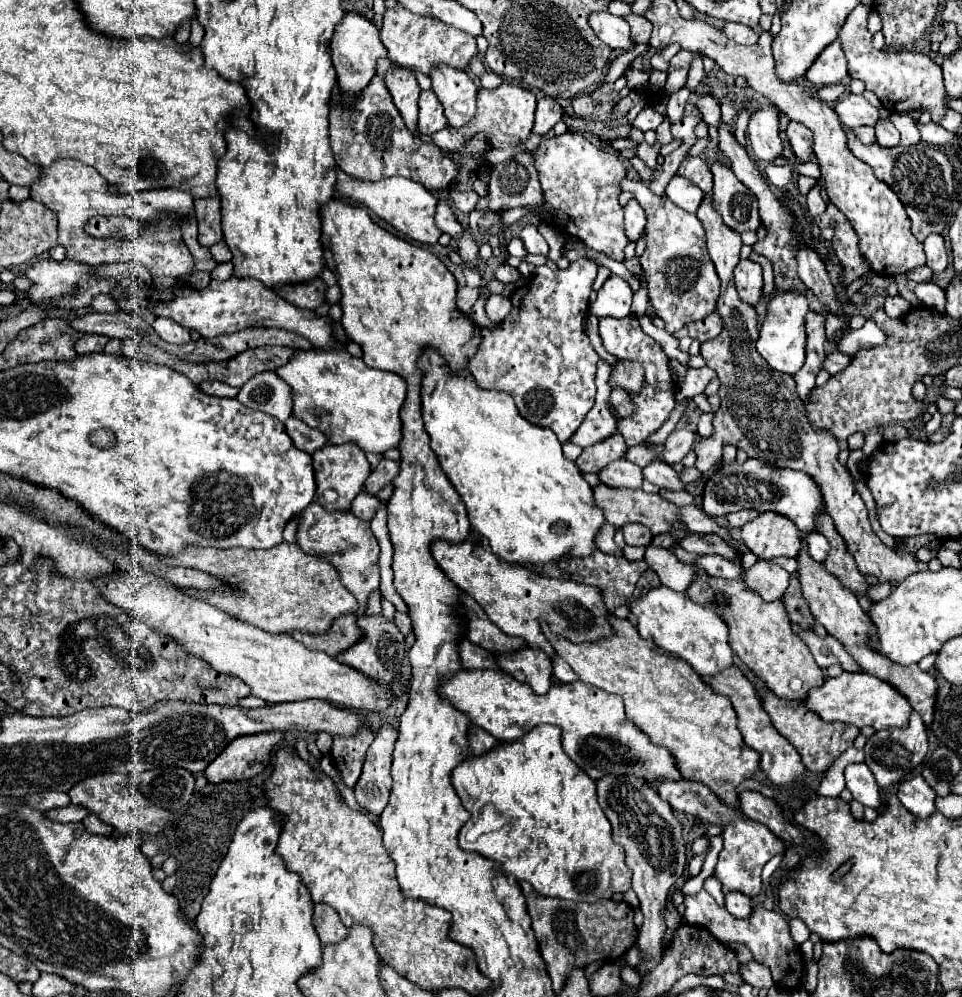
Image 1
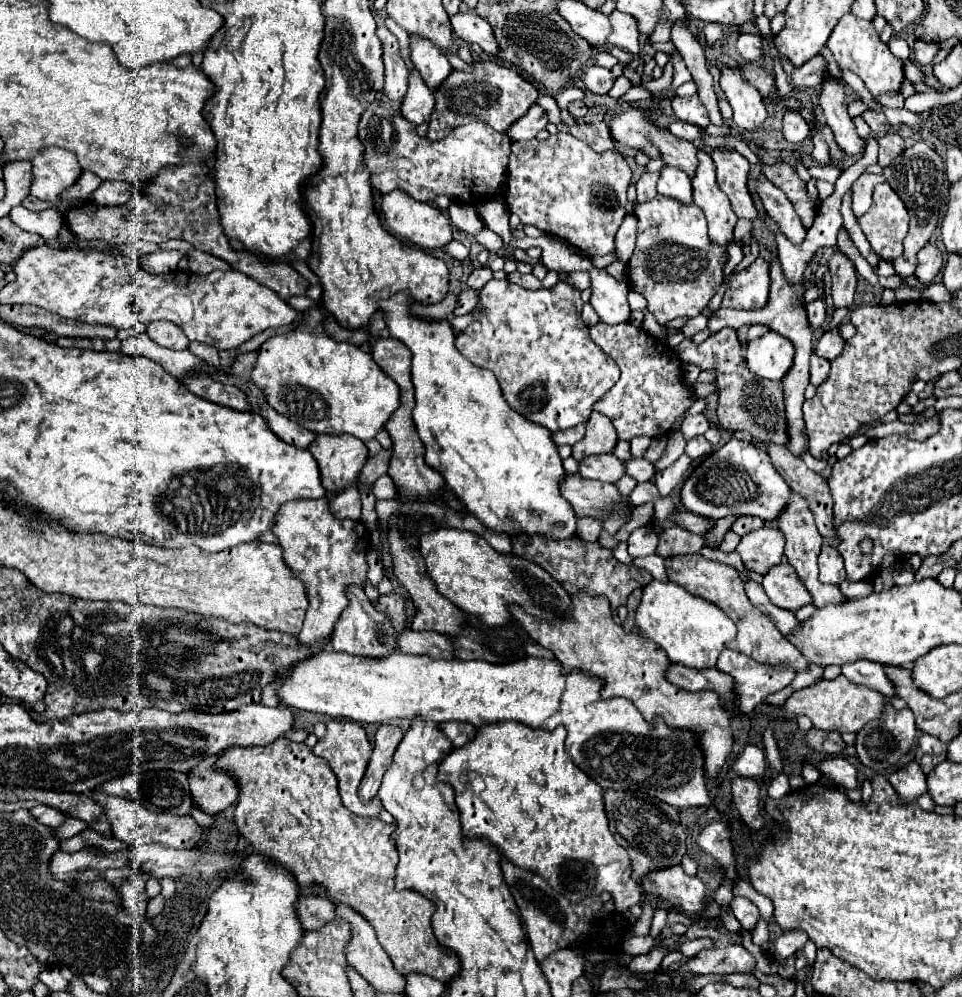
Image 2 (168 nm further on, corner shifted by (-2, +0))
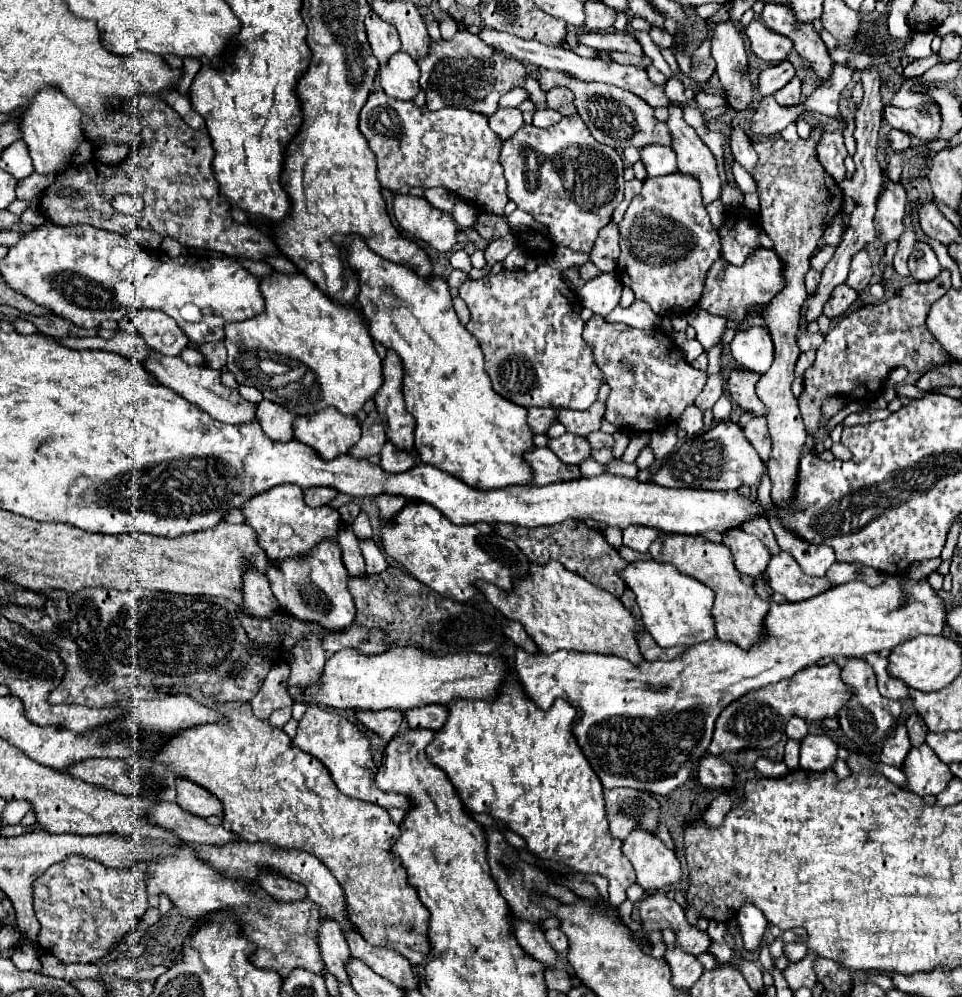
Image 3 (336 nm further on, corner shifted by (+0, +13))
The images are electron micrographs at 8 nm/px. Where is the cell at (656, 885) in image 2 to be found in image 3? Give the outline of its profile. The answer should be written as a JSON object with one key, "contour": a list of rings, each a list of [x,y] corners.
{"contour":[[[633,829],[633,833],[623,839],[621,851],[635,867],[637,883],[645,891],[657,891],[667,885],[675,885],[683,877],[677,855],[645,829]]]}

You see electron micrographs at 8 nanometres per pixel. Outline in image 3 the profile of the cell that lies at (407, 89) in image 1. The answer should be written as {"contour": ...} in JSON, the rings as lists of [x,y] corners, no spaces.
{"contour":[[[369,13],[365,17],[365,31],[369,37],[369,45],[373,47],[375,57],[379,59],[381,65],[385,65],[385,61],[399,51],[399,37],[397,37],[397,29],[393,29],[393,25],[389,25],[387,21],[383,21],[381,17],[377,17],[377,13]]]}

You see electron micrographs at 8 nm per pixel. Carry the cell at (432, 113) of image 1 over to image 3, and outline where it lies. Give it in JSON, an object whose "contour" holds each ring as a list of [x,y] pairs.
{"contour":[[[403,51],[379,67],[379,83],[389,97],[411,101],[419,93],[419,67]]]}

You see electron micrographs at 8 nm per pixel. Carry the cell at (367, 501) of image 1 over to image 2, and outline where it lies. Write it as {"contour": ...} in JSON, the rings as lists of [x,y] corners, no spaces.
{"contour":[[[349,486],[341,494],[337,494],[331,500],[331,512],[337,518],[349,518],[349,520],[361,520],[361,496],[357,486]]]}

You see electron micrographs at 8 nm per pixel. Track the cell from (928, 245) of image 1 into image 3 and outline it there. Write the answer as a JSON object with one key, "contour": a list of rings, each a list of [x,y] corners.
{"contour":[[[915,243],[911,255],[909,255],[909,271],[915,281],[933,281],[937,273],[943,271],[939,265],[935,251],[927,243]]]}

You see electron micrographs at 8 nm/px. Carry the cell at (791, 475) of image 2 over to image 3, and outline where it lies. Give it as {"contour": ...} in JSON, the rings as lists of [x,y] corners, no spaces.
{"contour":[[[753,417],[751,421],[747,421],[743,425],[743,433],[745,433],[747,441],[757,449],[759,457],[763,461],[767,461],[769,453],[771,453],[771,441],[769,441],[769,429],[767,429],[765,417]]]}

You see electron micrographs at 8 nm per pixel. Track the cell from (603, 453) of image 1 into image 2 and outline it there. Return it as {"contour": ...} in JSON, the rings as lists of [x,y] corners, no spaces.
{"contour":[[[593,412],[591,418],[587,420],[585,438],[573,446],[573,458],[581,462],[581,458],[587,458],[587,456],[609,454],[613,452],[617,440],[619,438],[615,434],[615,426],[609,422],[609,418],[605,418],[599,412]]]}

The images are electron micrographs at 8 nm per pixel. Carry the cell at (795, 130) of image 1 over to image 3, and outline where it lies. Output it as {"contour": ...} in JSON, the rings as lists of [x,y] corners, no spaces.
{"contour":[[[793,77],[785,87],[781,87],[775,93],[775,99],[779,105],[797,105],[801,103],[801,81],[799,77]]]}

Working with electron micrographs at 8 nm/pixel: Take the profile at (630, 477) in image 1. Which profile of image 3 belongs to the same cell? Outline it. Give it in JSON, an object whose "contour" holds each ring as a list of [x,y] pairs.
{"contour":[[[565,433],[557,439],[549,439],[547,447],[559,457],[561,463],[567,463],[567,465],[579,465],[583,459],[589,457],[589,451],[591,451],[587,439],[573,433]]]}

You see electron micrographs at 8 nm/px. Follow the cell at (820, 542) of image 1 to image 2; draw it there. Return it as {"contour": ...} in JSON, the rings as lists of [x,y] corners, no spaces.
{"contour":[[[827,544],[821,546],[821,554],[819,554],[819,580],[827,584],[841,584],[847,580],[841,554]]]}

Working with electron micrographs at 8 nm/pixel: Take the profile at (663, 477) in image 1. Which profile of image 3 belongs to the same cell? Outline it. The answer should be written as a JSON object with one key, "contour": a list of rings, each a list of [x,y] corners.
{"contour":[[[601,431],[597,433],[589,433],[587,435],[587,441],[593,449],[603,449],[603,447],[613,447],[613,437],[611,435],[605,435]]]}

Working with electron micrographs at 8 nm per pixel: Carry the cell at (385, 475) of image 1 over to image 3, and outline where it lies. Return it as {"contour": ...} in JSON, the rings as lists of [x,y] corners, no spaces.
{"contour":[[[375,411],[365,417],[361,429],[363,429],[363,435],[357,441],[357,445],[353,445],[353,449],[349,449],[349,455],[367,459],[367,457],[377,455],[381,451],[383,443],[387,441],[387,435],[385,435],[385,425]]]}

